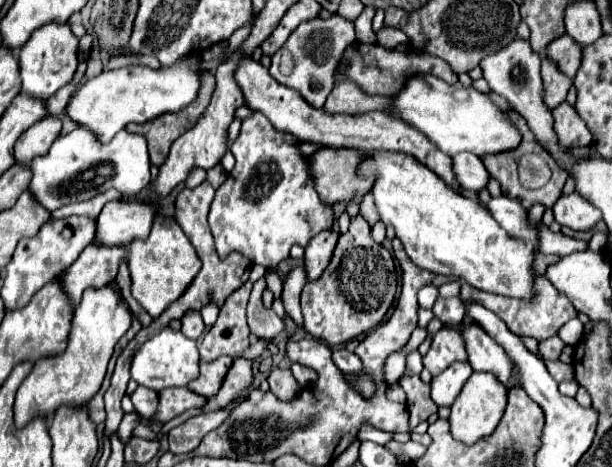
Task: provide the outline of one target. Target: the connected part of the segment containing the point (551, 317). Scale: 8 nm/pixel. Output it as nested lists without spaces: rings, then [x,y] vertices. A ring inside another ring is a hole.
[[[538,275],[536,281],[534,281],[534,297],[532,299],[512,299],[512,297],[504,297],[504,295],[492,295],[492,293],[484,293],[484,291],[476,291],[467,283],[462,285],[462,291],[460,291],[460,297],[462,299],[474,299],[478,303],[482,303],[486,309],[494,311],[504,323],[508,323],[510,331],[514,331],[516,335],[530,335],[534,339],[546,339],[548,335],[554,335],[558,333],[558,329],[570,321],[572,317],[576,317],[576,309],[572,307],[572,303],[562,295],[558,293],[552,283],[544,277],[544,275]]]

